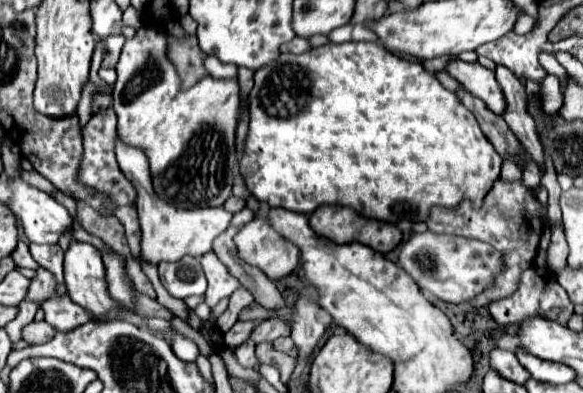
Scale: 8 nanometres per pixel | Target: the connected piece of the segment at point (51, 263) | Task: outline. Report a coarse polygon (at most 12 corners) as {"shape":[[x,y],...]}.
{"shape":[[30,245],[40,267],[56,277],[56,293],[66,295],[60,245]]}

